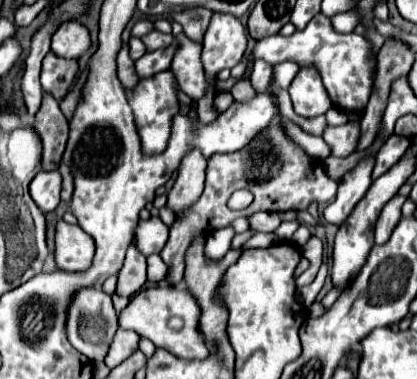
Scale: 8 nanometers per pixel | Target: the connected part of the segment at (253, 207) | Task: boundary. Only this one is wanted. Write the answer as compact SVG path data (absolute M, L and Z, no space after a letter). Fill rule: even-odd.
M273 125L269 133L263 133L263 137L257 137L257 141L253 141L249 149L231 155L211 157L207 165L205 191L201 199L193 205L189 213L183 213L181 217L175 219L175 225L169 231L169 241L159 253L169 269L165 277L165 285L173 287L183 279L183 269L185 269L183 255L193 235L197 233L209 235L215 229L227 227L237 217L249 217L257 211L287 211L293 207L307 211L313 201L325 205L331 199L335 199L335 193L337 193L337 183L327 179L323 161L309 157L303 149L291 145L291 141L285 137L285 133L281 133L281 129L277 129L277 125ZM237 189L249 189L255 195L255 201L243 211L233 211L227 207L231 193Z

